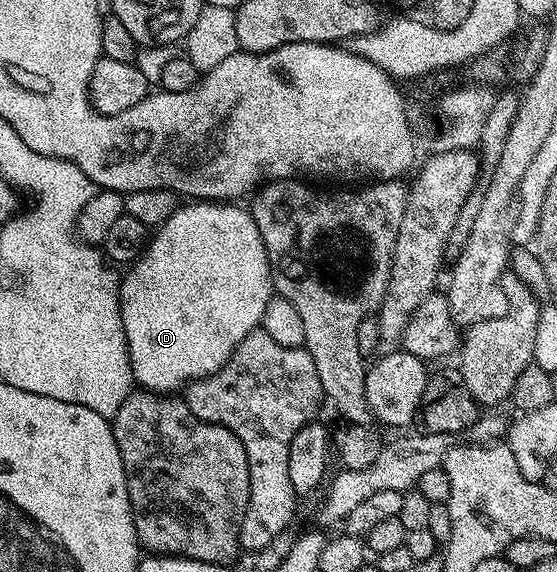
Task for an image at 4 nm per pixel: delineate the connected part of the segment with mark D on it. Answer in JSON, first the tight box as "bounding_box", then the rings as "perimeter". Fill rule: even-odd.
{"bounding_box":[120,200,274,395],"perimeter":[[[193,200],[191,203],[181,204],[151,234],[150,240],[143,254],[131,262],[128,274],[123,274],[120,282],[120,314],[122,327],[126,331],[126,343],[130,355],[132,380],[141,390],[161,395],[172,395],[183,390],[191,381],[214,375],[230,359],[230,355],[246,339],[246,335],[257,332],[262,315],[266,311],[266,303],[274,296],[272,272],[266,255],[266,247],[262,243],[262,235],[258,231],[258,223],[254,223],[251,212],[247,208],[239,209],[236,203],[221,203],[219,201]]]}

